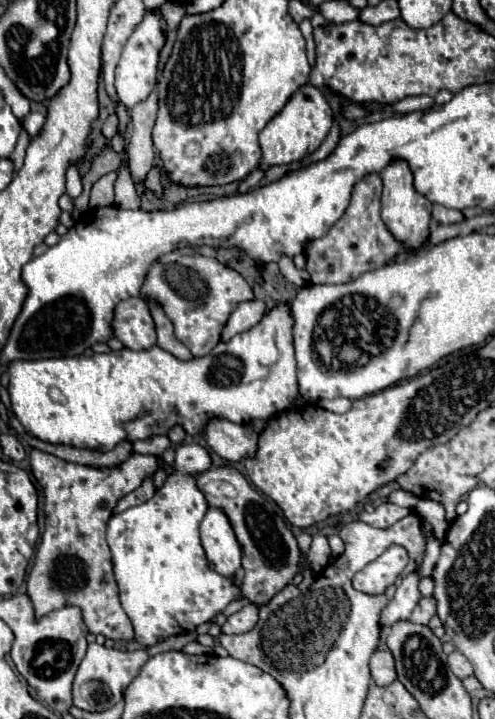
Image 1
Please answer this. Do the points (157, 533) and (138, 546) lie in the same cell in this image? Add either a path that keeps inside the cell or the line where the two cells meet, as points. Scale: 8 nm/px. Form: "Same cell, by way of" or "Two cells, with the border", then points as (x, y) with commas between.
Same cell, by way of (143, 537)

